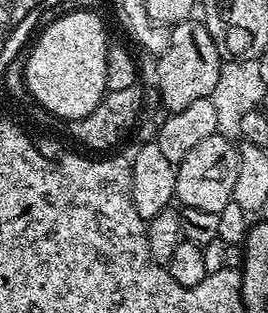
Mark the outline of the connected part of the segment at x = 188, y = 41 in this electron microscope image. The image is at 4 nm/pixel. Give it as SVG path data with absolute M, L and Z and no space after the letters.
M190 18L170 27L170 41L157 62L157 92L169 112L187 110L191 102L210 99L223 63L223 52L208 23Z

